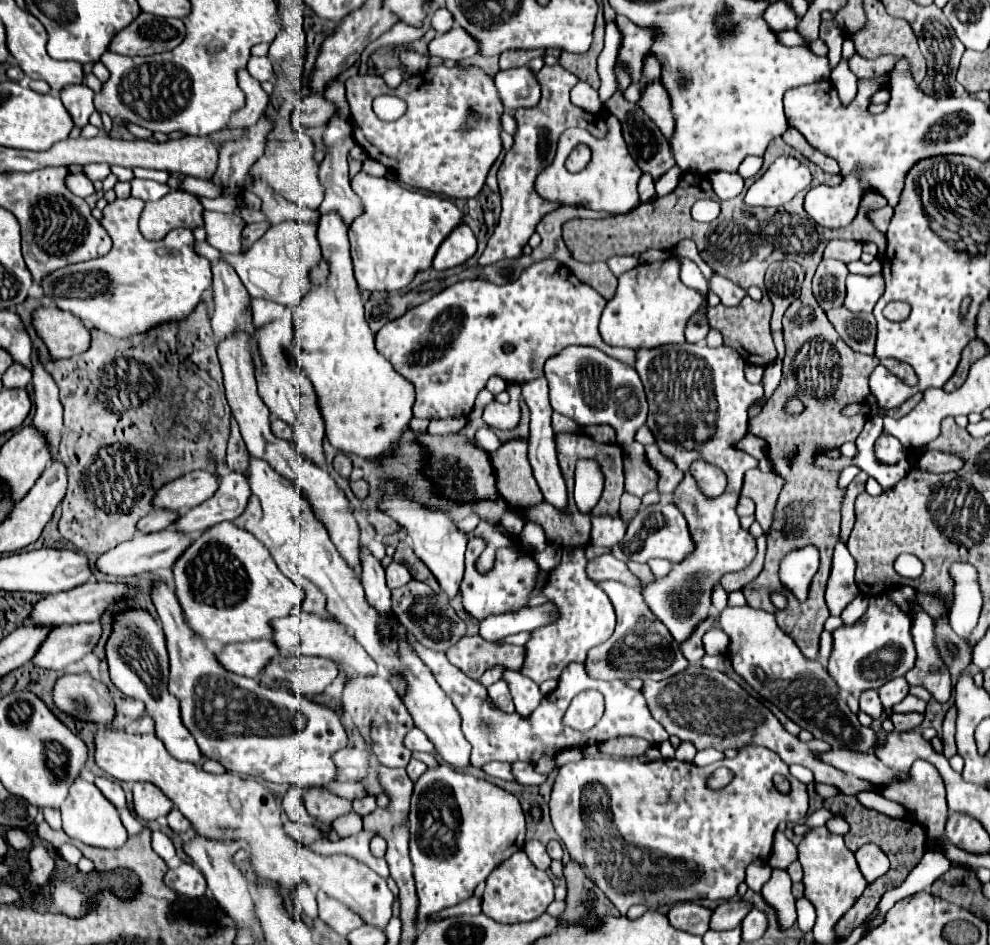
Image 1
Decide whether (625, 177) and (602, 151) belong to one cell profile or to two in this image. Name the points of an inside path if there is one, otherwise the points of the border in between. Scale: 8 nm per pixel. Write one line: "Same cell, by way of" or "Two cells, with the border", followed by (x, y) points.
Same cell, by way of (613, 168)

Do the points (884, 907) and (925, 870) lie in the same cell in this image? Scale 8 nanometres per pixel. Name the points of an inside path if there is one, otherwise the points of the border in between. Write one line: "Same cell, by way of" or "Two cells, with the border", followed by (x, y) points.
Same cell, by way of (903, 890)

